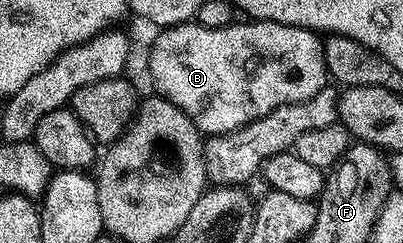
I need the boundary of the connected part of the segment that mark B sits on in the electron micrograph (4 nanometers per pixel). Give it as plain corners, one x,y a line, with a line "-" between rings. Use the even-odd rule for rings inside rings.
190,20
162,29
158,34
161,35
149,50
149,74
157,85
156,93
187,112
189,119
205,136
239,130
281,106
315,96
315,92
327,84
325,47
312,30
256,20
237,20
232,26
223,28
203,28

